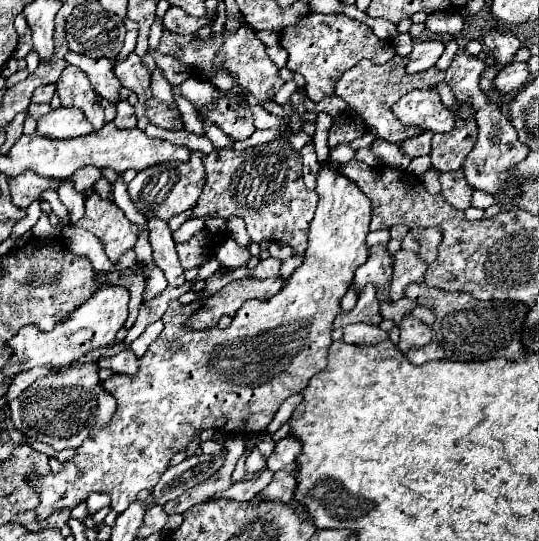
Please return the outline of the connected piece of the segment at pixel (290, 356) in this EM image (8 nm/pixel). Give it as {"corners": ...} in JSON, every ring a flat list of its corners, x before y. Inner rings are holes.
{"corners":[[325,165,319,171,315,191,319,195,319,205,309,227,309,247,303,263,291,273,277,295,269,297,267,301,247,301,227,329,213,327,203,331,187,331,185,327,185,321,203,306,202,302,183,305,173,299,169,303,169,309,161,319,165,329,139,361,139,371,135,375,113,375,103,383,103,387,117,399,117,415,109,421,109,425,87,437,77,449,77,455,65,461,59,473,31,477,31,483,41,497,37,509,39,519,49,517,57,507,71,509,73,505,85,501,91,491,109,495,111,509,121,513,129,503,135,501,139,491,151,491,157,485,159,477,169,465,169,459,185,449,199,431,213,429,217,433,257,435,267,429,277,409,289,395,303,391,309,385,309,379,319,369,325,369,333,331,331,323,341,311,339,301,351,287,355,269,369,257,365,237,369,233,371,201,367,201,355,183,337,175,335,165]]}

